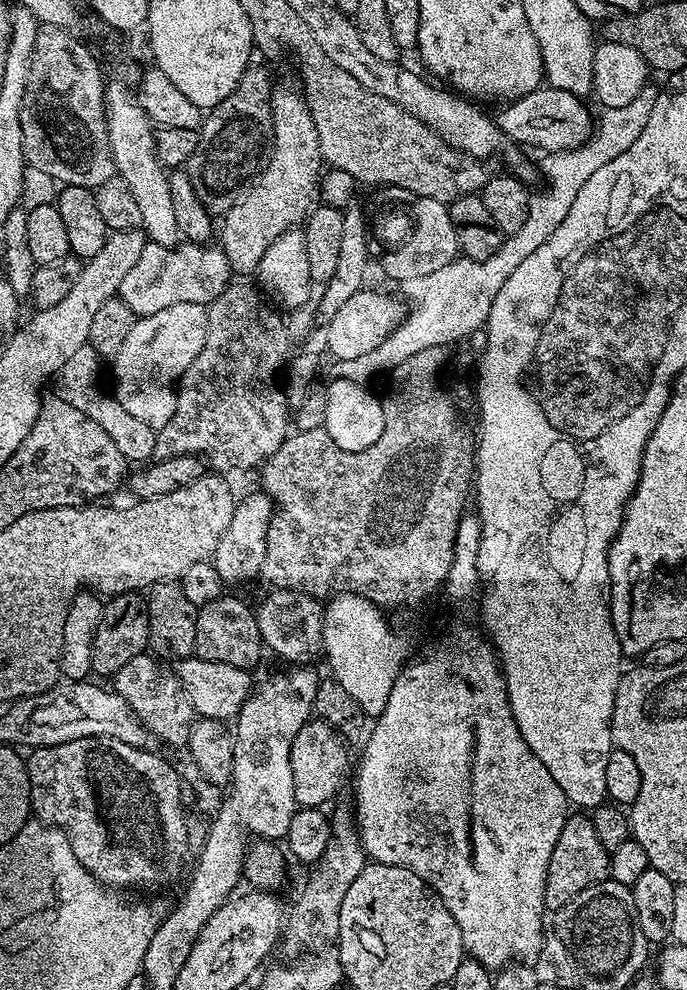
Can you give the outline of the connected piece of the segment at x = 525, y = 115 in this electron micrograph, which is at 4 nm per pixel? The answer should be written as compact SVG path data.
M541 86L535 88L530 94L519 96L517 100L507 101L500 113L495 113L496 124L504 132L505 137L513 145L525 146L529 144L532 148L541 148L541 153L565 152L581 148L582 145L591 138L594 131L594 116L588 113L588 108L584 105L585 101L581 97L570 94L566 90L558 90L551 86Z

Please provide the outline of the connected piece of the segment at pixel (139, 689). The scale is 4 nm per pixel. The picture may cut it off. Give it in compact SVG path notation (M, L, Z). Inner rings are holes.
M152 654L130 658L130 662L116 672L114 691L130 704L134 714L138 714L138 718L147 724L161 745L169 744L172 748L183 749L194 721L192 703L182 690L175 671L171 667L163 668L159 663L163 664Z

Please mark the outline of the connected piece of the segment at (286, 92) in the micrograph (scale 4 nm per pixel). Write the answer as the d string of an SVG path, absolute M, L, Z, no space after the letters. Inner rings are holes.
M277 83L273 87L272 150L268 163L248 185L240 201L224 213L224 225L218 228L219 247L226 254L233 273L240 278L255 273L262 262L262 254L266 254L282 234L303 225L318 192L322 175L318 130L314 130L314 118L310 118L301 89L292 84Z

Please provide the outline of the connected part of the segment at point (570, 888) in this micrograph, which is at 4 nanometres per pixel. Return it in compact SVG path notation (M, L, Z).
M584 814L569 815L568 821L562 826L558 846L554 846L554 854L550 854L544 887L545 909L555 910L566 906L566 902L570 902L574 894L609 879L609 855L602 842L598 842L598 834L594 832L591 819Z

